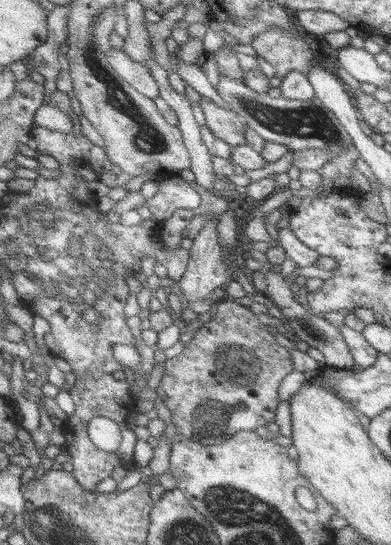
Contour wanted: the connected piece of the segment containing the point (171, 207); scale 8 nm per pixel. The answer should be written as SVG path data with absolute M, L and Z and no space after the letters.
M177 174L162 180L159 191L145 201L153 216L160 220L172 219L178 209L198 209L202 205L202 195L194 186Z

